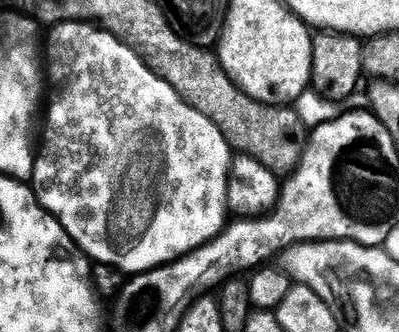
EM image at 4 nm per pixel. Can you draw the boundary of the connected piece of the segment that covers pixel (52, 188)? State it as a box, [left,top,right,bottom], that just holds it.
[31,22,231,274]

